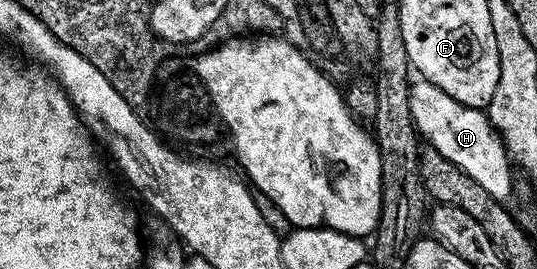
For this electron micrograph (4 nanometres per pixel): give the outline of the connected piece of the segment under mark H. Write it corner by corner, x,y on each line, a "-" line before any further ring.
421,77
411,82
410,108
415,129
425,142
426,139
430,142
427,144
433,150
439,151
445,159
452,161
452,165
468,173
472,181
484,185
484,189
488,189
492,197
509,200
509,195
514,191
515,168
501,135
495,131
485,110
465,107
460,101
448,97
444,89

